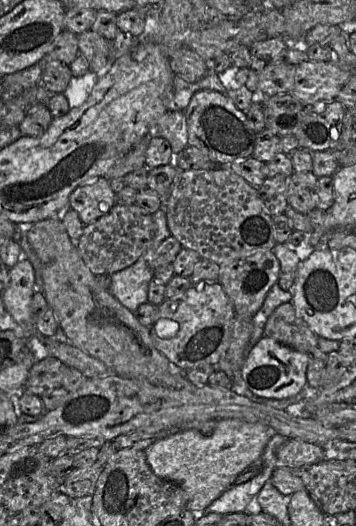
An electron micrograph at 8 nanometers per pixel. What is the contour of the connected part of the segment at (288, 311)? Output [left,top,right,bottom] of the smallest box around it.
[264,302,319,353]

